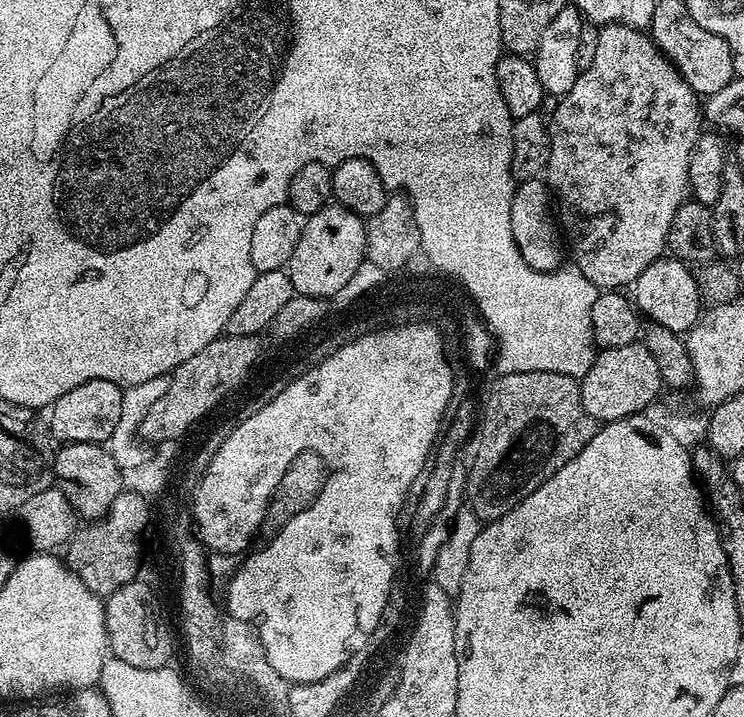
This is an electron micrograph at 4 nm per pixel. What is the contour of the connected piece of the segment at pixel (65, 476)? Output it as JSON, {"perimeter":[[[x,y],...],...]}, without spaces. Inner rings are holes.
{"perimeter":[[[90,442],[61,443],[52,457],[52,470],[58,487],[76,511],[77,517],[88,522],[103,518],[120,492],[125,491],[125,473],[108,453],[104,444]]]}

